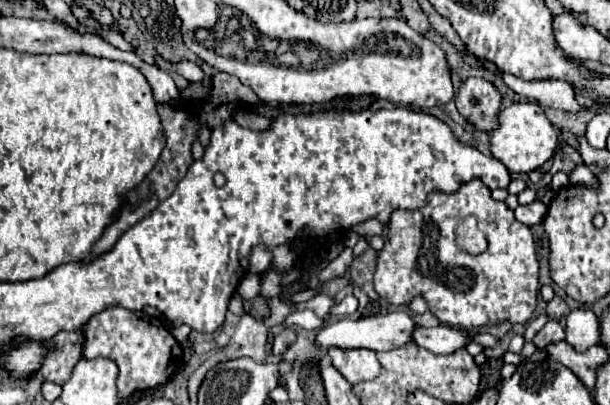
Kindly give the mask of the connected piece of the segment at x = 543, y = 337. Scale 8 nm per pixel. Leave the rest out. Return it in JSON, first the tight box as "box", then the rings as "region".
{"box":[533,320,565,348],"region":[[[549,320],[541,330],[539,330],[539,334],[533,338],[533,344],[537,346],[537,348],[543,348],[543,346],[547,346],[547,344],[551,344],[551,342],[559,342],[559,340],[563,340],[565,338],[565,328],[557,322],[557,320]]]}

